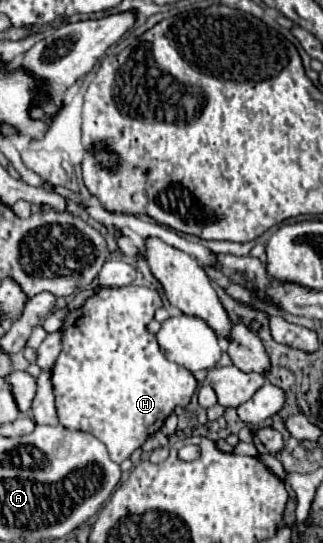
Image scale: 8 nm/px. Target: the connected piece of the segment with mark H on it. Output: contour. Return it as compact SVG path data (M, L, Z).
M134 284L124 288L100 288L96 294L86 298L80 308L70 310L60 328L62 352L52 368L52 386L60 424L70 430L82 430L96 436L108 448L110 458L118 464L130 458L130 454L140 448L148 436L158 432L176 406L188 406L198 390L194 374L170 362L162 354L156 334L148 332L148 322L154 320L154 312L158 308L162 308L162 298L154 288Z

